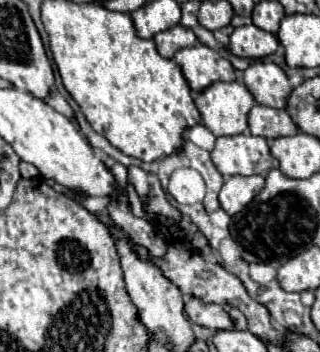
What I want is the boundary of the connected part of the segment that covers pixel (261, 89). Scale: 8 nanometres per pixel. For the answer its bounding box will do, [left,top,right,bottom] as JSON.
[244,62,292,108]

